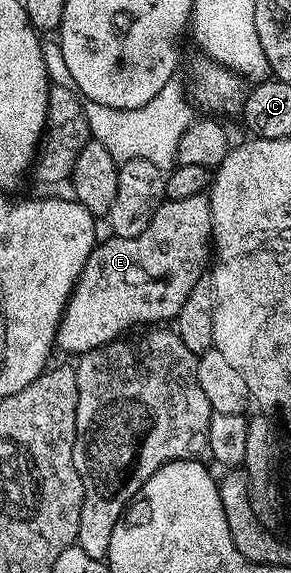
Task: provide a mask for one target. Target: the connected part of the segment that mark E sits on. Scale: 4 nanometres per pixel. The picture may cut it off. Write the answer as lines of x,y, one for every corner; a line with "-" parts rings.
198,194
185,200
164,201
141,236
107,236
104,242
102,239
91,249
89,260
85,260
85,268
81,268
81,276
69,296
67,307
63,309
63,319
59,321
55,333
55,346
67,354
82,356
99,346
107,346
110,342
122,339
130,326
147,328
152,324
170,323
181,312
198,278
208,269
212,254
210,197

